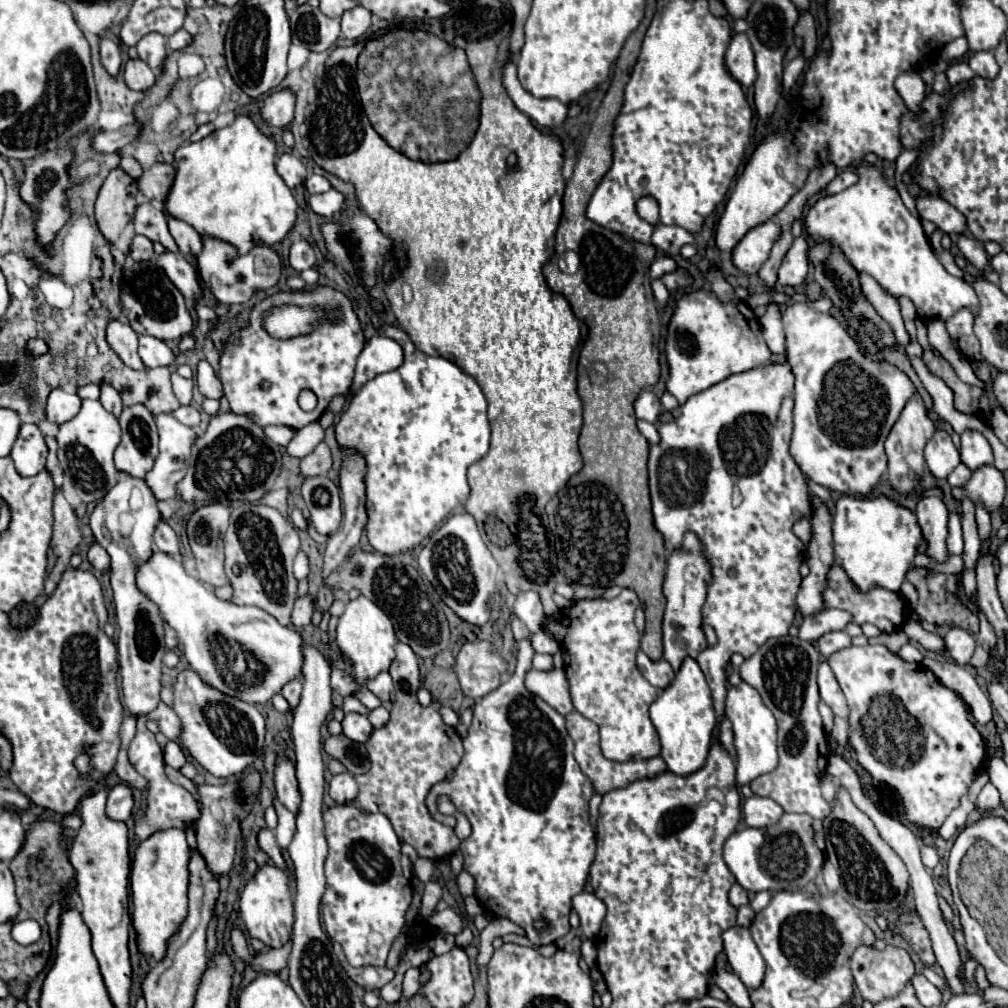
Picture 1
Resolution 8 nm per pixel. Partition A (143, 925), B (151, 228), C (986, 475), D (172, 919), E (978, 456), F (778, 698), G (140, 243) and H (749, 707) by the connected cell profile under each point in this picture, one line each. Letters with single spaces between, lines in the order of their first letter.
A D
B
C
E
F
G
H

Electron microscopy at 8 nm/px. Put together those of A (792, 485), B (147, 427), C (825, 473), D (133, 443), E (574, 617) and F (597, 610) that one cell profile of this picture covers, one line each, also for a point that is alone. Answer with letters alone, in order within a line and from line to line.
A
B D
C
E F

